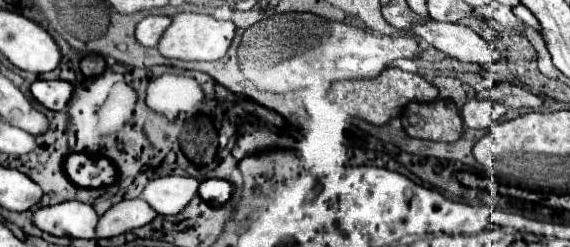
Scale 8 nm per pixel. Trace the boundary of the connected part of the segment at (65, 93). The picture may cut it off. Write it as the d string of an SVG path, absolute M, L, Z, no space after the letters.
M36 80L30 86L30 92L42 106L50 110L66 110L66 104L72 96L72 84L64 80L54 80L54 82Z

